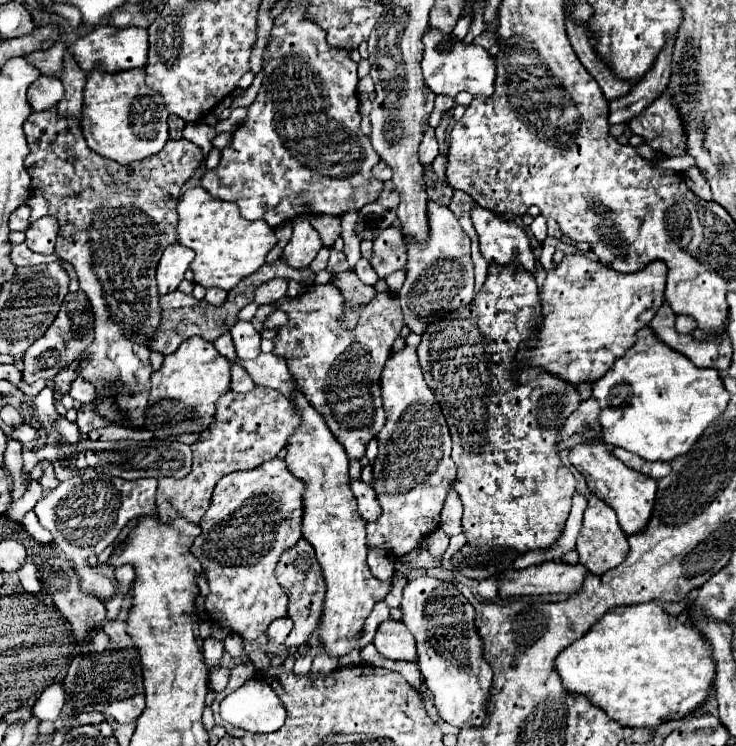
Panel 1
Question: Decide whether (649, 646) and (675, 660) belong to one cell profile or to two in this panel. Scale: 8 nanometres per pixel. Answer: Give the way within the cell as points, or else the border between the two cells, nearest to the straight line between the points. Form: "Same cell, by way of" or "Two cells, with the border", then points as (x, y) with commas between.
Same cell, by way of (662, 653)

